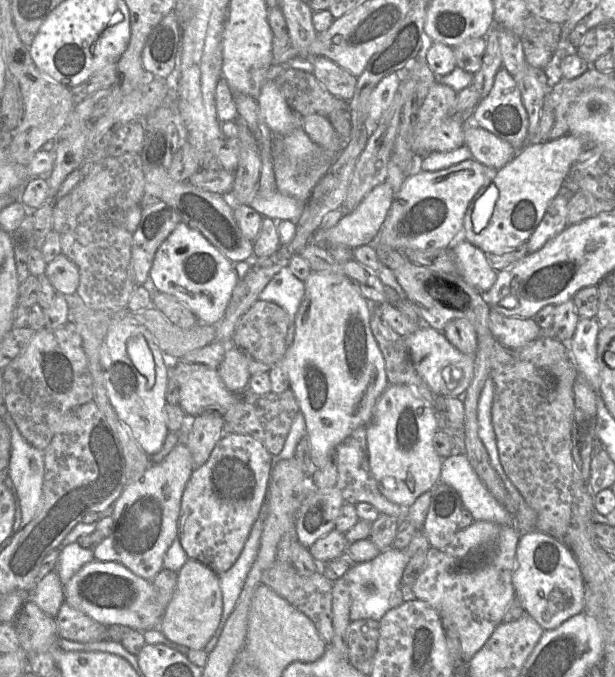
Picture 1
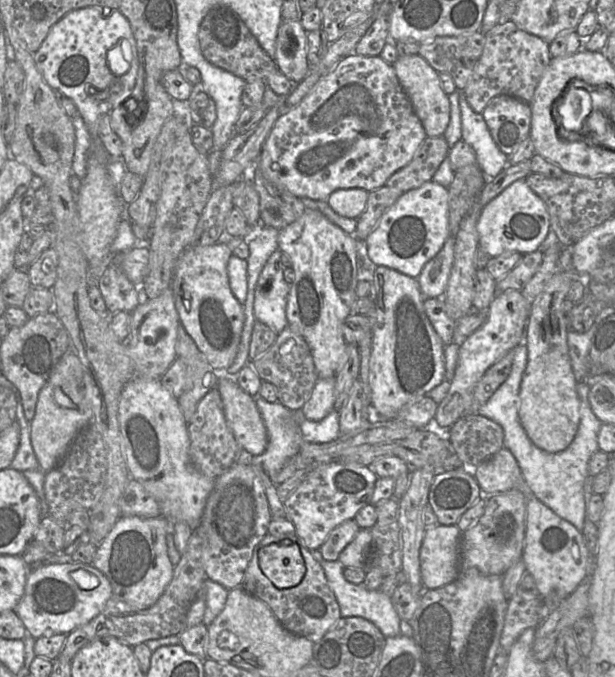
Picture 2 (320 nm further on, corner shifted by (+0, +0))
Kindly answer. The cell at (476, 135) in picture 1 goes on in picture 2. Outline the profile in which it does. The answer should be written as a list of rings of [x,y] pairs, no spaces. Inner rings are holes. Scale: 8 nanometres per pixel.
[[[418,54],[398,57],[392,66],[401,87],[423,125],[426,135],[428,137],[443,136],[450,120],[450,103],[448,95],[441,87],[438,72]]]

